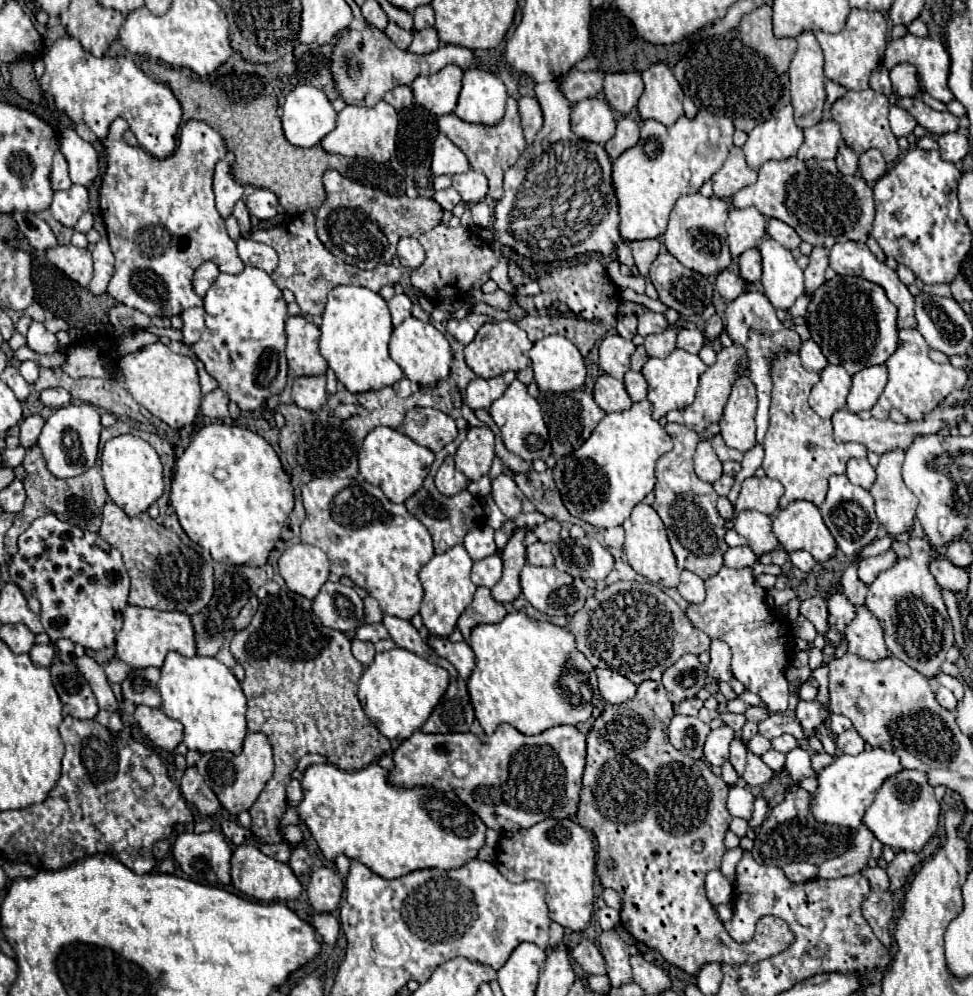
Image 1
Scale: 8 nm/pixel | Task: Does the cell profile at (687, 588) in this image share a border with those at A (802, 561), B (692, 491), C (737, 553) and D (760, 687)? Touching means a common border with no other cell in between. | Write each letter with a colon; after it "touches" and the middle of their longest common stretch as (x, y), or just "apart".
A: apart
B: touches (694, 573)
C: apart
D: touches (704, 597)

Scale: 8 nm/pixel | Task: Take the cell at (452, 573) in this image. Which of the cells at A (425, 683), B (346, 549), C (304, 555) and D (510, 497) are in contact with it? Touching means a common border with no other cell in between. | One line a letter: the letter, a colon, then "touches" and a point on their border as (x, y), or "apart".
A: apart
B: touches (421, 582)
C: apart
D: apart

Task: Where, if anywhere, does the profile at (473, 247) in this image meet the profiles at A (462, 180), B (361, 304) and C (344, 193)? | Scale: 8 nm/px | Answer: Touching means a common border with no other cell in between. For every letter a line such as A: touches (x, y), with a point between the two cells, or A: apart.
A: apart
B: apart
C: touches (429, 230)

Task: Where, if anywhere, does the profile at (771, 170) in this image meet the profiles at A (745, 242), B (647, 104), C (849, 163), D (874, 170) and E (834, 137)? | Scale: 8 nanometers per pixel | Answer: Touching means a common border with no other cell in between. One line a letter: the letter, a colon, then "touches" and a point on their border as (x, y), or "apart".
A: touches (752, 206)
B: apart
C: touches (840, 171)
D: touches (864, 179)
E: touches (813, 157)

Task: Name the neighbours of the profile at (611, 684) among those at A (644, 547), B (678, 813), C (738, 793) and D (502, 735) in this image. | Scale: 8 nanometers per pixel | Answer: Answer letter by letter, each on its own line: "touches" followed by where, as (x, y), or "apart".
A: apart
B: touches (625, 700)
C: apart
D: apart

